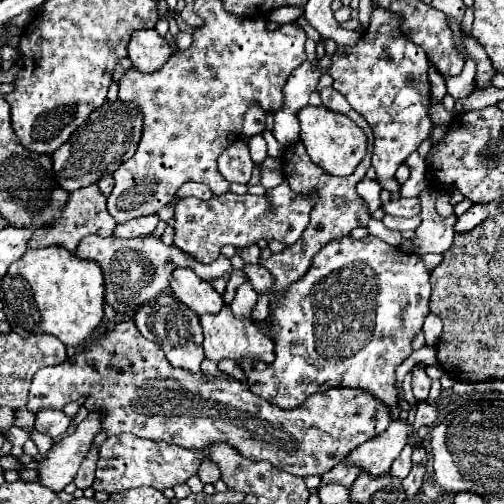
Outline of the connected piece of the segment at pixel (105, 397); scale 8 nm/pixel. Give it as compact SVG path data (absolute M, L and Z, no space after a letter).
M122 321L114 327L112 333L106 333L86 345L82 353L76 353L68 361L56 365L56 367L44 367L36 373L32 379L30 387L30 397L28 397L28 411L38 412L42 408L62 409L69 402L76 401L80 397L86 397L86 407L88 411L100 409L104 411L104 427L100 435L96 435L94 445L80 465L74 483L80 489L86 489L94 481L94 471L96 471L96 461L98 461L98 449L100 445L118 433L132 433L144 439L152 441L166 441L170 445L178 445L184 449L192 451L204 451L216 443L228 443L234 447L242 457L250 461L270 461L274 467L278 463L290 465L292 473L298 477L306 475L324 475L328 473L334 465L340 463L340 459L350 453L354 447L360 443L368 441L374 435L380 435L380 431L388 429L390 423L390 409L376 399L366 389L348 389L348 387L332 387L326 393L314 393L308 397L308 401L292 411L284 411L278 407L268 407L268 403L252 395L246 383L240 383L228 375L220 377L210 377L210 375L192 375L190 371L180 371L174 369L166 359L164 351L144 339L140 331L136 329L134 321Z

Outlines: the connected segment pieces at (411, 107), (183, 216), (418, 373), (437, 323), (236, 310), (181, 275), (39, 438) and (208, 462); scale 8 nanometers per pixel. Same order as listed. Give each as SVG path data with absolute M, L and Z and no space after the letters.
M372 1L370 25L364 31L364 37L348 51L336 51L328 69L334 79L334 89L340 91L372 127L376 139L372 167L378 175L376 181L390 193L400 193L400 183L394 173L400 163L404 163L418 145L428 139L432 129L428 115L432 107L428 81L430 61L420 45L404 37L404 31L400 29L402 21L402 15L382 9L376 1Z
M282 181L278 187L274 189L268 189L266 195L262 197L256 197L256 195L236 195L232 191L224 193L224 195L214 195L212 199L204 201L204 199L196 199L196 197L188 197L188 199L182 199L176 203L176 209L174 209L174 217L176 217L176 235L174 235L174 245L180 247L182 251L190 253L192 257L196 257L200 263L212 263L218 255L220 255L220 249L224 245L234 245L238 249L244 249L244 247L250 247L254 243L258 243L260 239L264 241L280 241L284 245L292 245L300 239L300 235L304 233L304 229L308 227L310 223L310 211L312 211L312 205L318 197L314 193L310 195L300 195L296 191L290 189L288 181Z
M416 365L416 367L412 369L412 389L414 389L414 397L416 397L418 401L426 401L428 391L430 391L430 383L432 383L432 379L428 377L426 367Z
M430 313L430 315L426 317L426 321L424 321L422 331L424 331L424 335L426 335L426 343L428 343L428 345L434 345L434 343L438 341L440 333L442 333L442 319L440 319L438 315Z
M244 283L238 287L230 309L238 319L252 319L252 309L256 307L256 301L258 301L258 293L250 283Z
M176 269L170 279L170 287L174 297L198 315L216 315L224 309L222 295L210 283L204 283L192 269Z
M34 429L34 433L32 433L32 441L36 443L36 447L38 447L38 451L40 451L42 455L48 453L48 451L52 449L52 445L54 445L54 439L52 439L52 437L42 435L42 433L38 433L36 429Z
M206 457L206 459L202 459L198 475L200 475L202 483L216 483L220 479L220 469L216 467L216 463L210 457Z

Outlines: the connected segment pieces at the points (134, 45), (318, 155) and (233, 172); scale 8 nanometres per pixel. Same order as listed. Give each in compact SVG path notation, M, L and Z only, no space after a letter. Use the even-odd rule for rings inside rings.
M154 29L136 31L128 43L128 57L132 67L140 73L156 73L168 61L172 52L177 51L177 46L168 47L166 39L160 37Z
M308 105L300 111L300 129L302 129L302 143L306 147L306 153L310 159L320 165L326 173L330 175L350 175L356 165L364 159L366 155L366 135L364 131L346 115L334 113L326 107L316 107Z
M234 141L230 147L224 149L224 153L218 157L218 171L226 181L236 183L248 183L252 175L254 161L250 159L248 145L244 141Z

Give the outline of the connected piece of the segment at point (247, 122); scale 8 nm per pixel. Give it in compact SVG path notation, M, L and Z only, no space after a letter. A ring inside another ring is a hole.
M248 107L244 115L244 129L242 135L248 139L256 133L262 133L266 127L266 111L262 107Z

